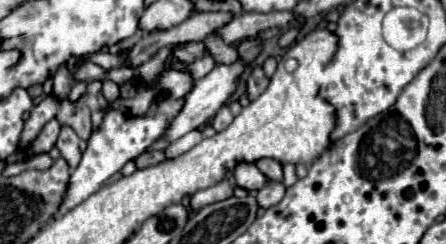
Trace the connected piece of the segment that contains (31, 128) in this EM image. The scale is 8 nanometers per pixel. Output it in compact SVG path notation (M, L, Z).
M50 94L50 96L44 96L44 98L32 108L30 118L28 118L26 124L24 124L24 130L22 130L18 148L22 148L22 144L30 144L30 140L34 140L34 136L38 136L38 132L42 130L42 126L56 116L58 106L60 106L60 104L58 104L56 98Z

